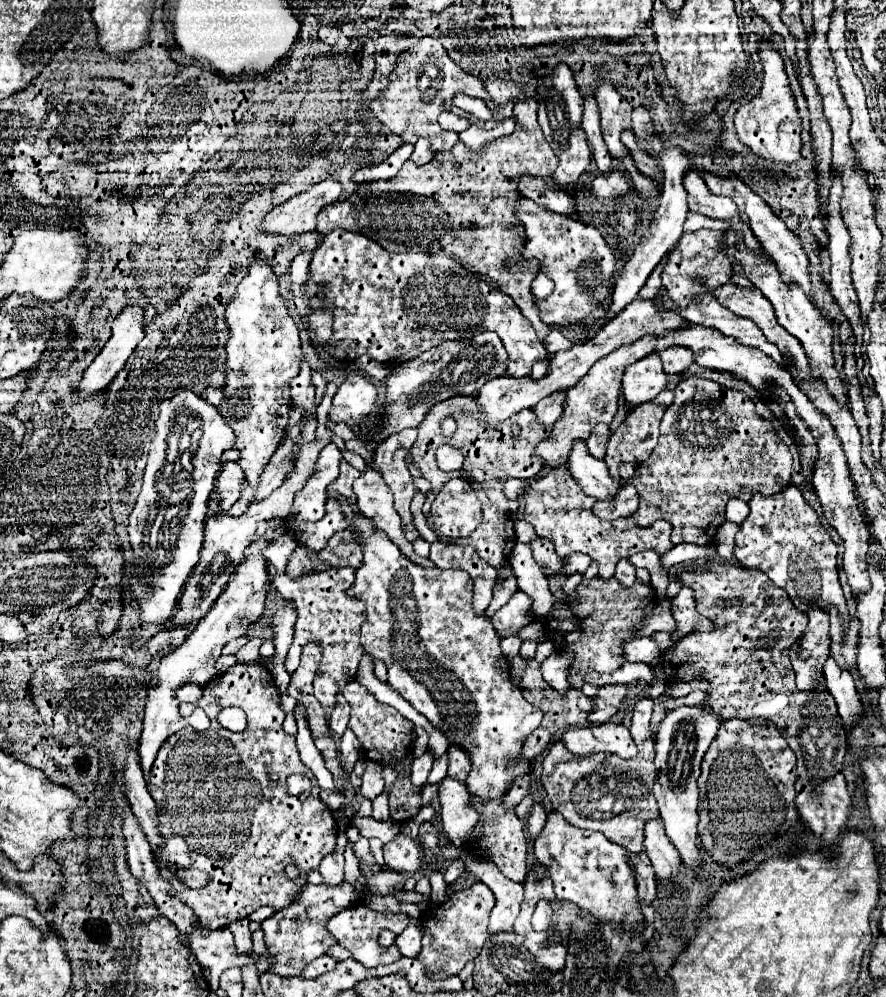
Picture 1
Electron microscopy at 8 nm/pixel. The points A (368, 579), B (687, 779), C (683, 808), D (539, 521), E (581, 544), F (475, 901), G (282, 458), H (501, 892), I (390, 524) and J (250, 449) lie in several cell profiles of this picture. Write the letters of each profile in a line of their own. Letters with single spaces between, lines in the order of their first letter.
A
B C
D E
F
G
H
I
J

